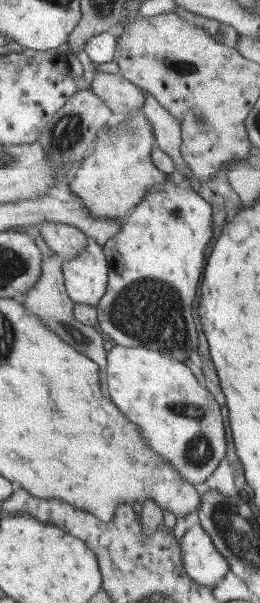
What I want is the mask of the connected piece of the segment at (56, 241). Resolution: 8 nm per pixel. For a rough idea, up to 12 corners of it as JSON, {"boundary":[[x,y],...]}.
{"boundary":[[60,221],[36,224],[47,246],[74,259],[90,237]]}

